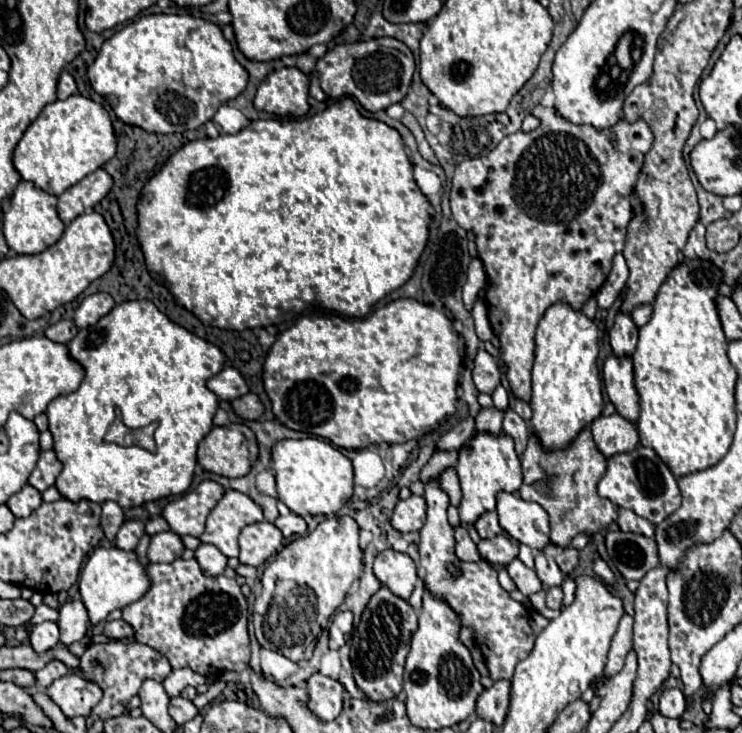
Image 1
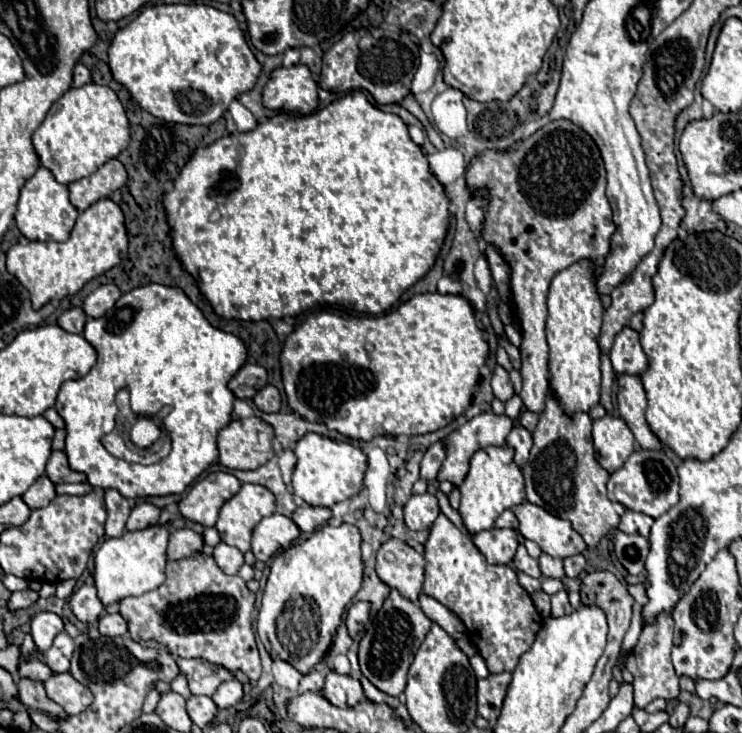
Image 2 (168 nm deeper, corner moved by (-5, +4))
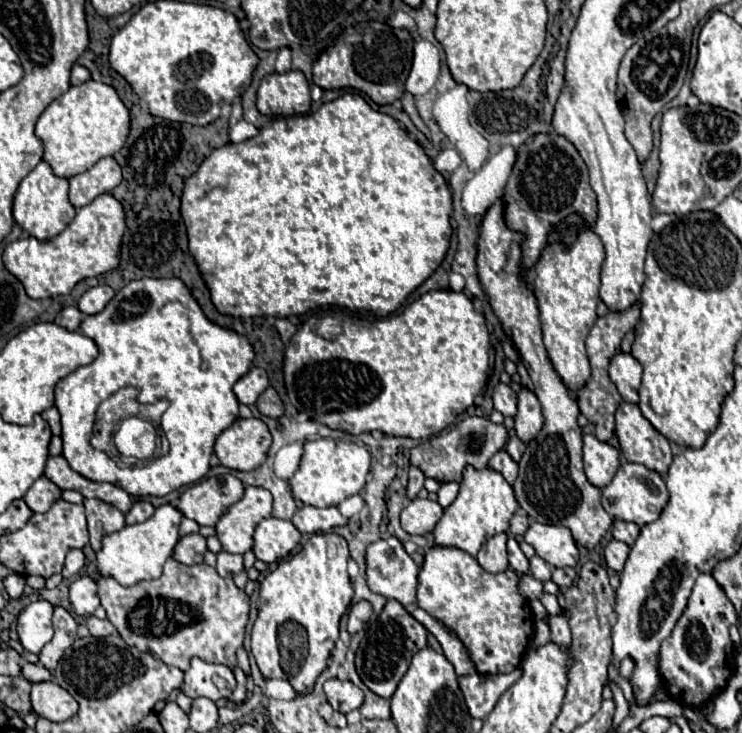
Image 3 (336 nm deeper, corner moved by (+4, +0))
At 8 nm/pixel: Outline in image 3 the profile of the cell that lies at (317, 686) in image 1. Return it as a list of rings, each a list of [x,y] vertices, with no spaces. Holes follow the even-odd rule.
[[[329,679],[323,685],[329,705],[339,713],[349,713],[353,709],[359,709],[363,703],[363,691],[355,687],[351,681],[339,681]]]

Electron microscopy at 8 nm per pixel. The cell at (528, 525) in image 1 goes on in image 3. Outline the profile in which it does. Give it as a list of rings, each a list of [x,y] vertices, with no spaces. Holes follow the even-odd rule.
[[[533,521],[523,539],[535,549],[535,553],[553,567],[575,567],[579,561],[579,549],[567,527],[543,525]]]

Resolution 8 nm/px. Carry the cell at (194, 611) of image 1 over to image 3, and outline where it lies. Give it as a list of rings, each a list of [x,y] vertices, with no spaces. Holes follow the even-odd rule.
[[[167,559],[163,565],[163,575],[155,581],[137,583],[135,587],[123,587],[115,579],[97,579],[99,599],[107,611],[107,619],[115,625],[119,635],[127,645],[137,647],[139,651],[159,657],[171,667],[185,671],[191,657],[199,657],[205,663],[227,665],[229,669],[237,667],[237,649],[243,647],[245,625],[249,619],[249,597],[233,583],[233,579],[223,579],[217,571],[205,563],[197,567],[183,565],[175,559]]]

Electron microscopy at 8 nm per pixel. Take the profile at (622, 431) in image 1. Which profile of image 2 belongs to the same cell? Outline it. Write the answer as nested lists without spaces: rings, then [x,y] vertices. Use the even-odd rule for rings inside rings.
[[[602,417],[594,421],[592,427],[594,449],[598,453],[598,463],[608,471],[624,465],[624,459],[634,451],[634,435],[620,417]]]

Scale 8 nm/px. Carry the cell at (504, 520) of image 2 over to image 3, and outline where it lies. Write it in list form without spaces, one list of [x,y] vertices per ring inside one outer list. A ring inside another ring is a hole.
[[[513,515],[509,533],[511,533],[511,535],[523,535],[525,529],[527,529],[527,525],[529,525],[529,521],[531,521],[531,519],[529,519],[527,515]]]

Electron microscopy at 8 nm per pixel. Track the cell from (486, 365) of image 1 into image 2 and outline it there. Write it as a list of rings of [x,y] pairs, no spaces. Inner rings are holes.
[[[500,365],[494,369],[492,389],[494,389],[494,395],[496,395],[500,401],[504,401],[504,403],[514,395],[514,387],[512,387],[512,383],[510,383],[508,371],[506,371],[506,369],[502,369]]]

